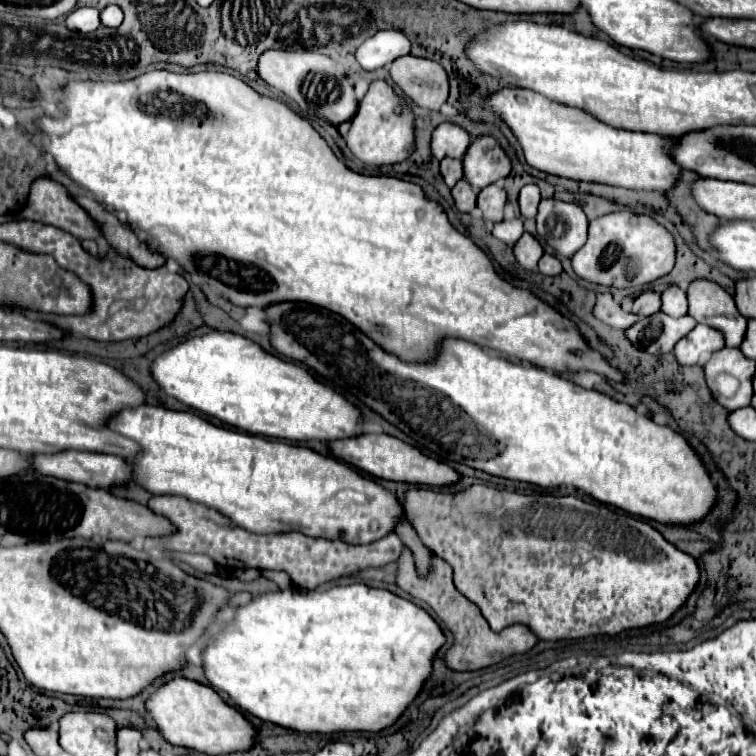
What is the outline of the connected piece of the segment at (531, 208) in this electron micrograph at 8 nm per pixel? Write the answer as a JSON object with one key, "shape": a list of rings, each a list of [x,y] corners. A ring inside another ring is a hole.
{"shape":[[[526,185],[526,187],[522,187],[518,203],[520,203],[522,217],[526,217],[526,219],[536,217],[538,203],[540,203],[540,189],[538,189],[538,185]]]}

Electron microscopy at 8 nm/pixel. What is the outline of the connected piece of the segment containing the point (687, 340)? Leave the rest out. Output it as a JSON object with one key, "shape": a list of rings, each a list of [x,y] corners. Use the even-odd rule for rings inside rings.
{"shape":[[[696,325],[676,343],[674,353],[680,365],[704,365],[720,347],[724,347],[722,331],[708,325]]]}

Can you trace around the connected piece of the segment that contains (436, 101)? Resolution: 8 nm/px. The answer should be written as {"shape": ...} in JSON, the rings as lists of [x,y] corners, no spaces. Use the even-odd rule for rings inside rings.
{"shape":[[[412,55],[398,57],[390,65],[390,75],[420,107],[438,111],[448,99],[448,73],[436,61]]]}

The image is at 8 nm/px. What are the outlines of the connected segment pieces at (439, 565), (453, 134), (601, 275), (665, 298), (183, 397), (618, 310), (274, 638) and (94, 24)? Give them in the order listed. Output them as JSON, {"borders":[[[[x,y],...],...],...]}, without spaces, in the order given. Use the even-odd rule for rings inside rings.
{"borders":[[[[404,549],[398,563],[400,563],[400,567],[398,567],[398,587],[402,587],[412,597],[426,601],[456,637],[454,647],[450,649],[450,653],[446,653],[446,663],[448,663],[450,669],[454,669],[454,671],[478,671],[478,669],[490,667],[494,663],[500,663],[506,657],[526,653],[538,643],[538,637],[526,625],[512,625],[512,627],[506,627],[500,633],[494,633],[490,629],[488,621],[484,619],[480,607],[474,605],[470,599],[466,599],[454,587],[454,583],[452,583],[452,567],[444,559],[434,557],[432,573],[426,579],[420,579],[416,575],[414,559],[412,559],[412,553],[408,549]],[[464,639],[466,639],[466,655],[464,655]]],[[[442,123],[432,135],[432,153],[440,161],[444,157],[462,159],[470,145],[470,135],[464,127],[454,123]]],[[[630,209],[602,215],[590,221],[586,245],[572,257],[578,277],[606,287],[636,287],[652,283],[672,271],[676,263],[676,243],[672,233],[650,215],[636,215]],[[634,215],[634,223],[632,223]],[[630,237],[634,237],[634,263],[630,259]]],[[[670,285],[664,293],[662,293],[662,311],[672,315],[672,317],[680,317],[688,313],[688,301],[686,301],[686,291]]],[[[212,331],[206,333],[204,337],[194,337],[184,341],[182,345],[168,349],[154,361],[152,373],[166,395],[176,397],[182,403],[252,435],[288,439],[288,441],[316,439],[324,443],[362,435],[360,429],[362,413],[358,407],[346,401],[332,387],[326,387],[324,383],[316,381],[302,365],[270,355],[258,343],[230,331]]],[[[600,293],[596,299],[596,307],[594,307],[594,317],[598,317],[600,321],[616,327],[616,329],[628,329],[632,327],[640,315],[634,313],[626,313],[620,303],[614,301],[612,293]]],[[[352,583],[352,585],[340,585],[332,587],[328,591],[298,591],[298,589],[286,589],[286,591],[274,591],[254,597],[244,607],[238,607],[234,613],[234,619],[226,623],[220,631],[220,635],[214,637],[214,643],[208,643],[204,647],[204,669],[210,685],[214,689],[220,689],[230,695],[236,707],[242,711],[262,719],[272,721],[276,725],[282,725],[286,729],[294,729],[300,733],[340,733],[340,731],[362,731],[362,733],[378,733],[388,727],[392,727],[400,715],[408,709],[408,705],[420,695],[424,683],[432,675],[432,663],[436,651],[446,643],[446,637],[440,629],[440,625],[418,605],[412,601],[406,601],[386,589],[374,589],[364,583]]],[[[80,7],[80,9],[74,9],[74,11],[66,17],[66,25],[68,25],[68,29],[80,31],[80,33],[96,31],[96,29],[100,27],[98,9],[94,9],[94,7]]]]}

